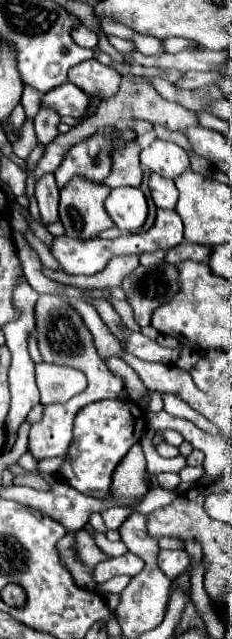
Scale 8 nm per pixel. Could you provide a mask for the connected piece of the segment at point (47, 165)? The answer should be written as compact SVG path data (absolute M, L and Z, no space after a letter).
M126 75L126 77L122 77L122 87L120 87L118 95L114 95L112 99L104 99L104 101L98 105L98 111L96 111L94 117L86 119L82 125L72 127L66 135L58 135L58 137L46 147L46 153L44 153L44 157L40 159L40 163L38 163L38 167L36 167L36 177L44 175L46 171L54 171L54 169L60 165L60 161L64 159L64 155L70 151L72 145L84 141L86 137L94 135L94 133L98 133L98 131L102 131L102 127L115 126L119 130L129 127L132 128L137 118L150 121L150 123L160 123L160 125L164 125L164 127L168 127L168 129L172 129L172 131L182 131L182 129L198 123L198 121L196 121L196 115L194 115L192 111L188 111L186 107L182 107L182 105L178 105L178 103L172 103L172 101L162 99L152 85L148 85L148 83L134 83L134 81L132 81L132 75Z

